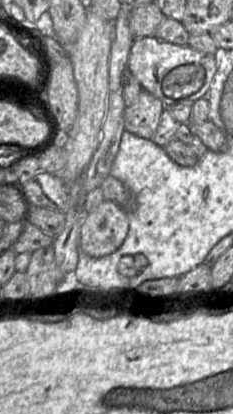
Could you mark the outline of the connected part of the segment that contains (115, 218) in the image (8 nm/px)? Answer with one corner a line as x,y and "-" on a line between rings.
104,199
84,216
80,249
91,257
106,256
121,246
128,230
128,212
116,202

